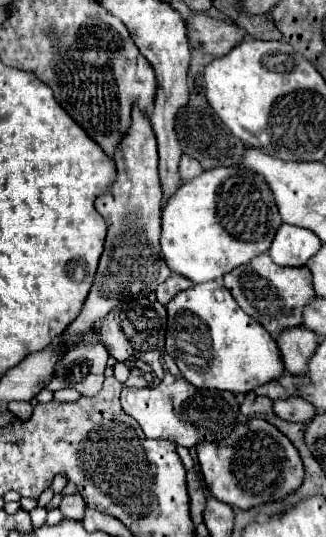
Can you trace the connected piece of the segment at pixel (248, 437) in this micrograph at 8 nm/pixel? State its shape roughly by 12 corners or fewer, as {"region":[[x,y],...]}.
{"region":[[253,417],[195,449],[209,493],[239,509],[303,481],[297,449]]}

